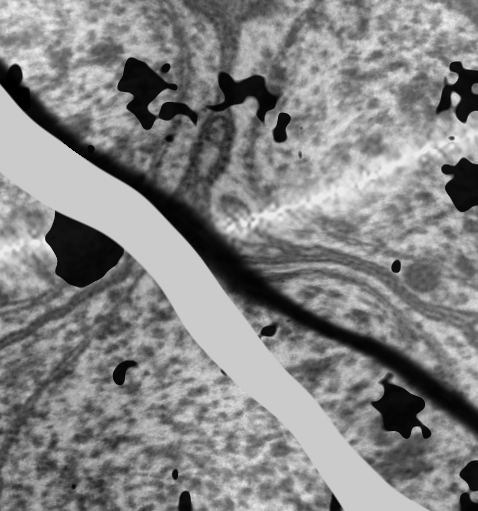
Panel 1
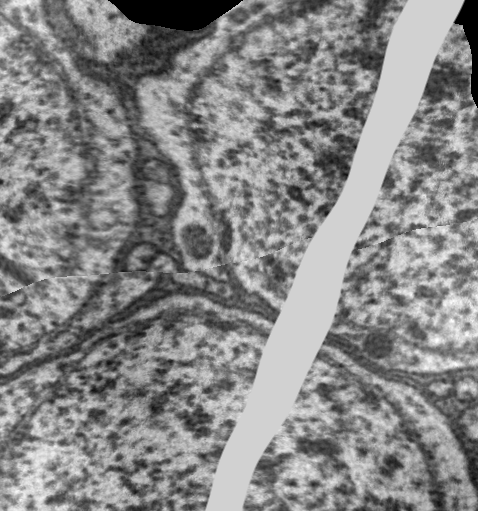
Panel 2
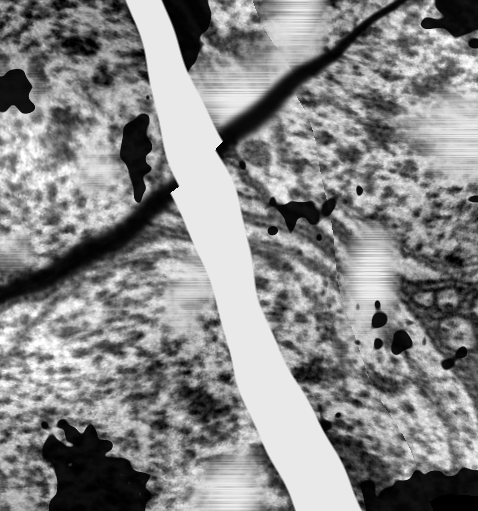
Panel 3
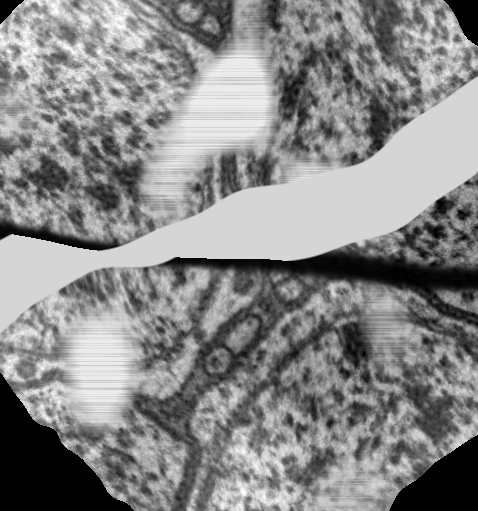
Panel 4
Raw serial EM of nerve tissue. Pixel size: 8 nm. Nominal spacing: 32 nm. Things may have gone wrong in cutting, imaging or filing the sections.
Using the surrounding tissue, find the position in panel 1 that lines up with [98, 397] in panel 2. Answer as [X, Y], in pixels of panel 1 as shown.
[150, 333]

